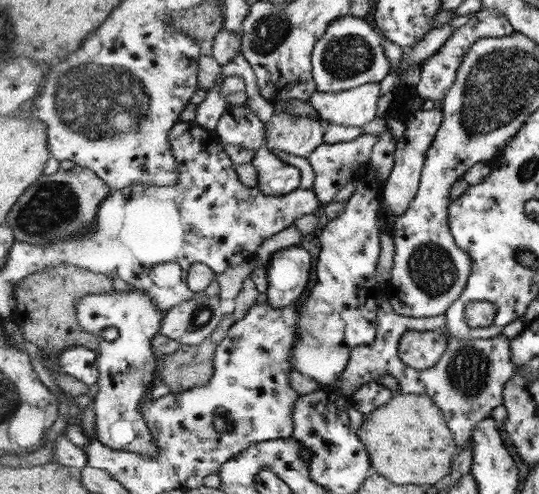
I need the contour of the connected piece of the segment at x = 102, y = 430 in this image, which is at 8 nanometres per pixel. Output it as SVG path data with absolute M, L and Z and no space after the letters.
M132 286L128 293L110 292L89 294L79 300L79 319L82 326L91 333L97 334L110 326L120 330L120 336L114 341L101 338L98 350L101 377L100 394L96 397L97 434L111 450L136 452L142 456L156 458L160 456L160 447L150 429L147 418L142 414L142 402L150 393L152 370L156 380L158 354L153 340L161 333L166 310L157 305L157 301L145 290Z

